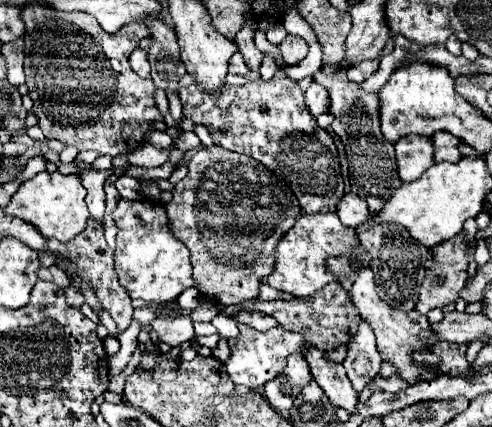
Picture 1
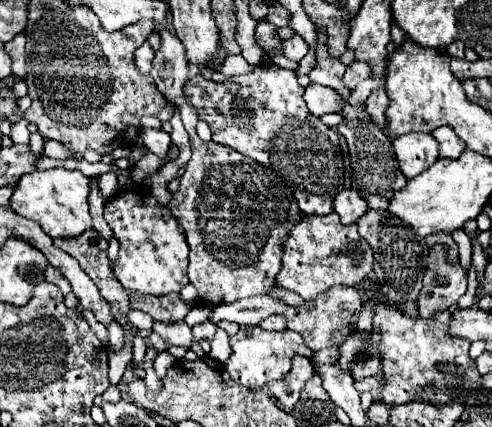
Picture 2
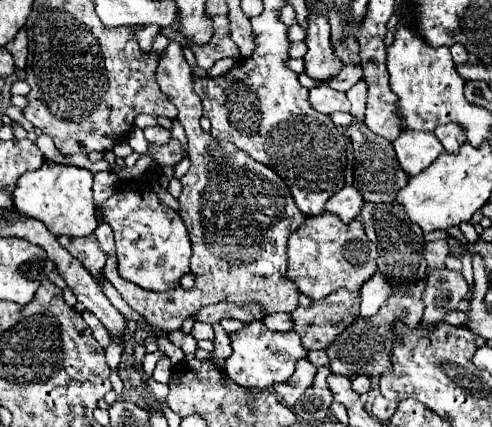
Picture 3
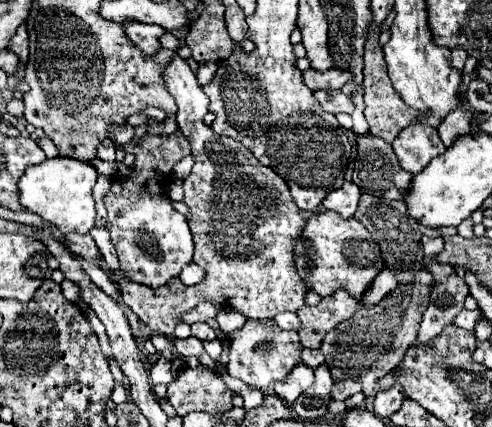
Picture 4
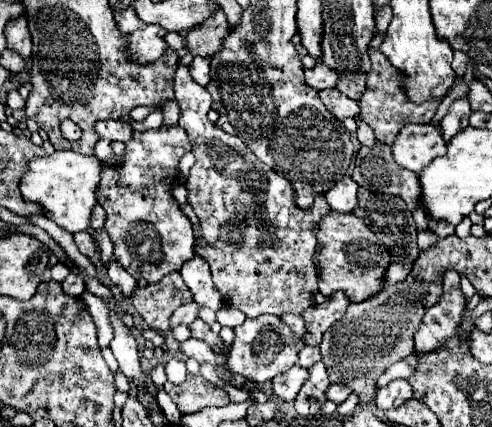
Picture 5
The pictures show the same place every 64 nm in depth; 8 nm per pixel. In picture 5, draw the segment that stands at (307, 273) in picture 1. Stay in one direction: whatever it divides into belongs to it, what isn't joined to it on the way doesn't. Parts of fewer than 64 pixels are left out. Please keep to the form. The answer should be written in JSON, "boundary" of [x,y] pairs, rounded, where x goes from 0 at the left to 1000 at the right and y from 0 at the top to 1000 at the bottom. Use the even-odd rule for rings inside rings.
{"boundary":[[[667,496],[646,520],[642,557],[646,576],[638,590],[638,623],[646,637],[650,689],[671,693],[683,679],[699,679],[715,707],[740,707],[768,689],[793,609],[785,609],[789,585],[764,562],[760,543],[740,525],[740,515],[720,501]]]}

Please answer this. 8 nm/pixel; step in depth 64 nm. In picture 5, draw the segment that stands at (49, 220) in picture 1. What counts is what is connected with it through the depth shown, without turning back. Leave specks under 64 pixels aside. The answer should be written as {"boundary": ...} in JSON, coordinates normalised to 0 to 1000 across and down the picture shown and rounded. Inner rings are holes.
{"boundary":[[[126,351],[110,356],[106,365],[65,375],[41,422],[41,450],[53,473],[77,478],[93,511],[110,515],[122,534],[150,548],[179,539],[183,529],[183,506],[195,482],[203,403],[207,389],[195,365],[163,365],[146,351]]]}

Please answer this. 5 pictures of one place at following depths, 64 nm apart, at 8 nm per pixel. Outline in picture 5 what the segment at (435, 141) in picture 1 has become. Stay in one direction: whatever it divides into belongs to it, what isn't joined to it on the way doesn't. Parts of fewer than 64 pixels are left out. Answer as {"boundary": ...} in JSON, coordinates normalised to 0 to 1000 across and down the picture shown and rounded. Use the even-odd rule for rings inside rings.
{"boundary":[[[947,230],[919,239],[911,267],[907,267],[907,272],[898,276],[898,286],[894,286],[898,323],[902,323],[907,333],[915,333],[935,304],[951,300],[951,290],[955,290],[951,276],[955,276],[955,267],[959,267],[959,258],[955,258],[955,244],[951,244]]]}

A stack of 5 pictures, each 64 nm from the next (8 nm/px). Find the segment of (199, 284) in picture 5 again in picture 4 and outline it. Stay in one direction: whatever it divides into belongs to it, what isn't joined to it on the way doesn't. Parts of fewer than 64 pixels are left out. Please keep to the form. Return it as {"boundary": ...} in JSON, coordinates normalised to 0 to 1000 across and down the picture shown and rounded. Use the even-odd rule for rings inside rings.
{"boundary":[[[386,618],[386,623],[378,623],[374,632],[370,632],[370,642],[366,642],[366,656],[370,656],[370,665],[378,665],[378,670],[394,670],[394,665],[402,665],[407,656],[415,651],[415,632],[402,623],[402,618]]]}

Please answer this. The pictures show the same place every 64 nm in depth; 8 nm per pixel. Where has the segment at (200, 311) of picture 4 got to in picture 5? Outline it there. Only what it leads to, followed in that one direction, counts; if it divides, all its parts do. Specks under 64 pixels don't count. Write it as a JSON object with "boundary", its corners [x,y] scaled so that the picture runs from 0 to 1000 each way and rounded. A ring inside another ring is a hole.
{"boundary":[[[398,707],[366,717],[366,721],[350,735],[350,745],[346,745],[346,763],[362,763],[362,759],[390,759],[390,754],[402,745],[402,726],[407,726],[407,717],[402,717]]]}

